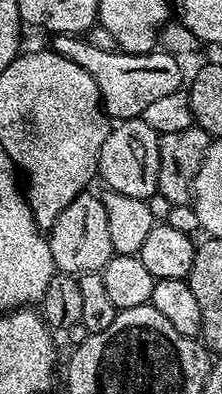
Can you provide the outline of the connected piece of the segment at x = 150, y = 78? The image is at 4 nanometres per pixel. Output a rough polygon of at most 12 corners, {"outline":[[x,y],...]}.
{"outline":[[92,46],[52,50],[88,70],[114,122],[141,117],[184,84],[179,57]]}

